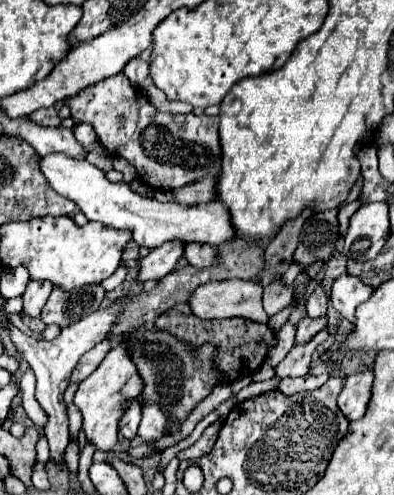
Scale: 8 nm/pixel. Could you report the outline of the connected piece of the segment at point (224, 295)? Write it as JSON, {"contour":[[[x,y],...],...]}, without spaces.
{"contour":[[[229,279],[201,285],[189,299],[193,315],[199,319],[245,317],[257,323],[267,323],[269,315],[263,311],[263,285],[257,281]]]}

